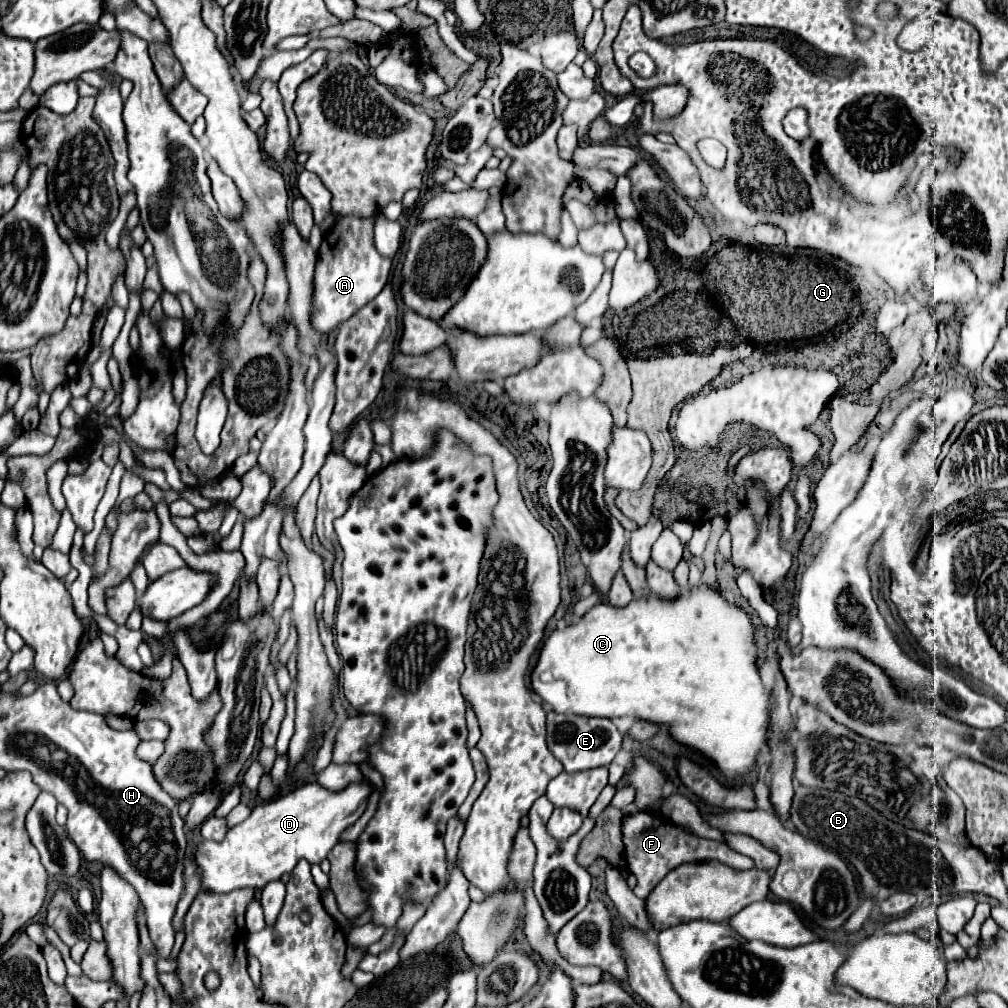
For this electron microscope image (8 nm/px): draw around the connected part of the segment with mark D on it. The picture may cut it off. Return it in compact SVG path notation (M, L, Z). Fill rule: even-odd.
M306 782L276 800L262 802L252 810L252 814L244 822L228 828L226 838L222 842L212 842L212 840L198 842L194 862L202 878L200 890L210 894L228 894L238 888L264 888L268 882L278 880L282 874L290 872L302 858L310 860L310 864L320 864L326 858L326 854L332 850L332 846L338 844L340 832L352 826L362 816L368 796L370 796L370 788L366 788L366 784L360 782L350 784L342 792L328 792L316 782Z

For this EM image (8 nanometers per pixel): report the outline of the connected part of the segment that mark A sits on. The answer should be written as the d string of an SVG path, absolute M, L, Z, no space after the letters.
M336 216L334 228L326 232L320 250L318 250L318 260L316 260L316 270L314 270L314 314L312 314L312 328L317 331L317 335L326 334L340 326L344 320L354 316L358 308L366 306L378 292L384 288L388 274L390 274L390 258L384 258L378 254L374 246L374 220L372 218L356 218L356 216Z

